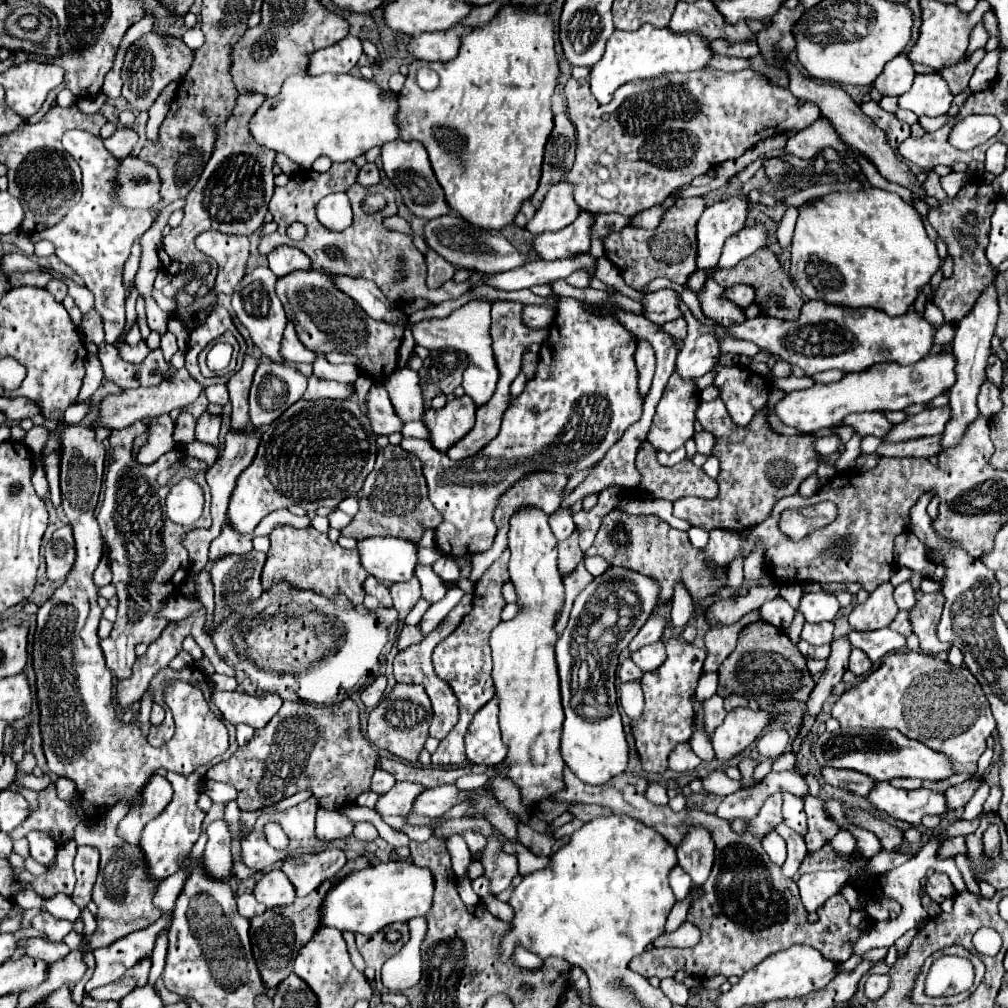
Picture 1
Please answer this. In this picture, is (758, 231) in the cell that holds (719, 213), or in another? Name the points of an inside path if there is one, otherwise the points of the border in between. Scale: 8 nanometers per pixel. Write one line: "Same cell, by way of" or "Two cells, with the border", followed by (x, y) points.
Two cells, with the border (713, 269), (722, 255), (726, 240), (747, 226)

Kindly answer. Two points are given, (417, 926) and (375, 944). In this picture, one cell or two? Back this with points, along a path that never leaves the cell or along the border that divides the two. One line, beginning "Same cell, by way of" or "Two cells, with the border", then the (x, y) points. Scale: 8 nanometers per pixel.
Two cells, with the border (381, 973), (384, 962), (399, 952), (399, 949), (410, 939), (410, 934)

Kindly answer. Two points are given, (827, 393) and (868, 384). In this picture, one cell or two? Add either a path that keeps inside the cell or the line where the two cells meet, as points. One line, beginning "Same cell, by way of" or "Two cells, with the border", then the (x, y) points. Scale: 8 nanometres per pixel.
Same cell, by way of (848, 394)

